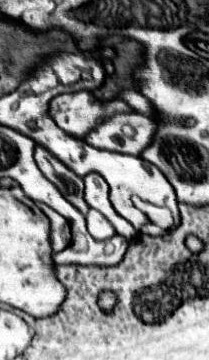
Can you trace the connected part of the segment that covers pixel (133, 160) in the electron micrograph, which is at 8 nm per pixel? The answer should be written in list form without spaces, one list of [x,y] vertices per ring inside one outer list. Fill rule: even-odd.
[[[59,137],[59,141],[63,143],[57,143],[57,147],[61,145],[63,149],[47,149],[49,153],[53,153],[65,167],[69,167],[73,173],[77,175],[85,175],[89,171],[97,171],[103,175],[103,179],[107,181],[109,185],[109,197],[111,197],[111,203],[113,207],[117,209],[119,215],[123,215],[127,221],[131,221],[131,225],[139,231],[139,233],[145,233],[145,235],[161,235],[165,233],[161,227],[157,227],[155,223],[151,223],[145,213],[141,213],[139,209],[135,209],[135,205],[131,203],[131,197],[133,195],[139,195],[141,199],[147,199],[155,205],[161,205],[161,207],[167,207],[171,209],[175,221],[179,217],[179,211],[177,211],[177,199],[175,199],[175,191],[173,187],[169,185],[169,181],[165,179],[165,175],[155,167],[155,165],[149,165],[145,159],[141,157],[135,157],[135,155],[123,155],[123,153],[109,153],[109,151],[99,151],[99,149],[93,149],[89,145],[85,145],[83,141],[71,141],[67,137]]]

